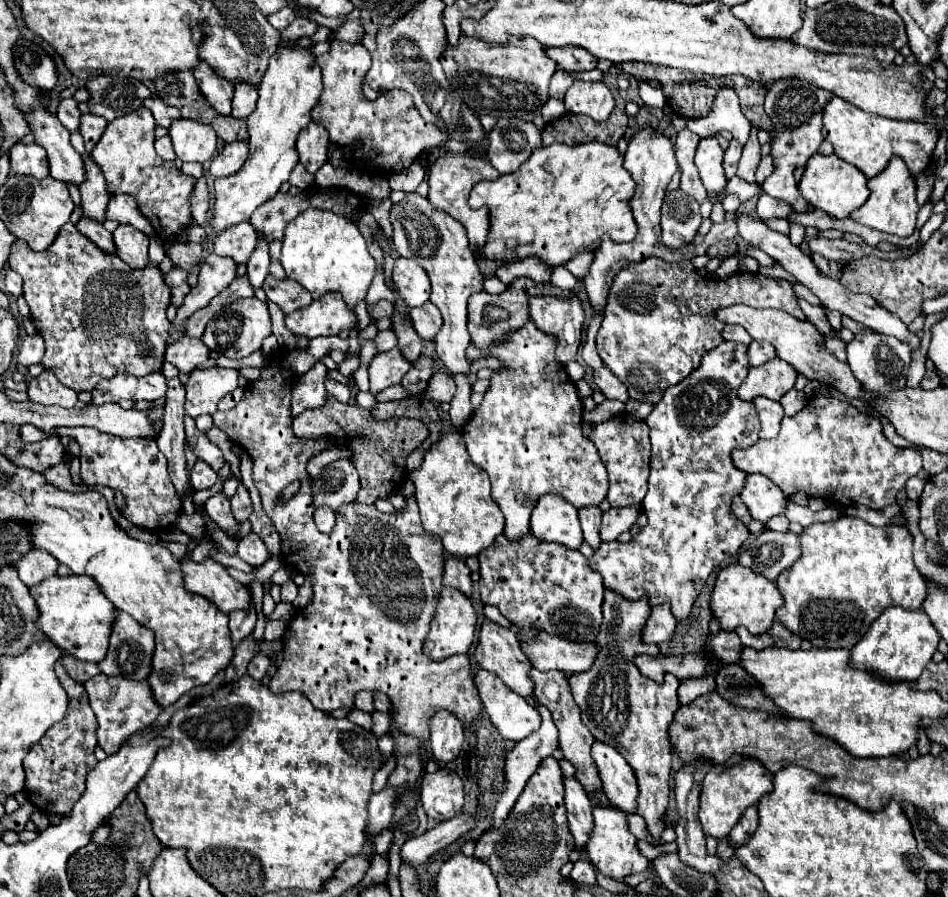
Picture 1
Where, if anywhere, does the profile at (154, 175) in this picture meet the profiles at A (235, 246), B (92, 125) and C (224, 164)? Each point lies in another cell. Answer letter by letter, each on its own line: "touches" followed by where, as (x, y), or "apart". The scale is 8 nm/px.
A: apart
B: touches (100, 138)
C: apart

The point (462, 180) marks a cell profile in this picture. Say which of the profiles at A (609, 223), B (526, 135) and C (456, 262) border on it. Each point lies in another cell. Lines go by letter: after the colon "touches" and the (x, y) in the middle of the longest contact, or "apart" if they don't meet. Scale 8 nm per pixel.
A: touches (480, 208)
B: touches (493, 165)
C: touches (457, 220)

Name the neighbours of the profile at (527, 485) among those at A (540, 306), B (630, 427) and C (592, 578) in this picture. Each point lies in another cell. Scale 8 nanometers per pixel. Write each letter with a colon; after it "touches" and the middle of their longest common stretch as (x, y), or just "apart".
A: touches (553, 336)
B: touches (603, 464)
C: touches (516, 538)

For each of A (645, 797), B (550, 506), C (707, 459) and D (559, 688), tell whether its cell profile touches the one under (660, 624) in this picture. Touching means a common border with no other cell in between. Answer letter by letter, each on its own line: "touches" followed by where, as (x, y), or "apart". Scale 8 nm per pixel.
A: touches (641, 630)
B: apart
C: touches (669, 608)
D: apart

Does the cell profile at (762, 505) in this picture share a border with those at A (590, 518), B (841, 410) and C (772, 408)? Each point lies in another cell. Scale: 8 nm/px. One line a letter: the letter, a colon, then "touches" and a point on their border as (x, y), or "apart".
A: apart
B: touches (770, 480)
C: apart

